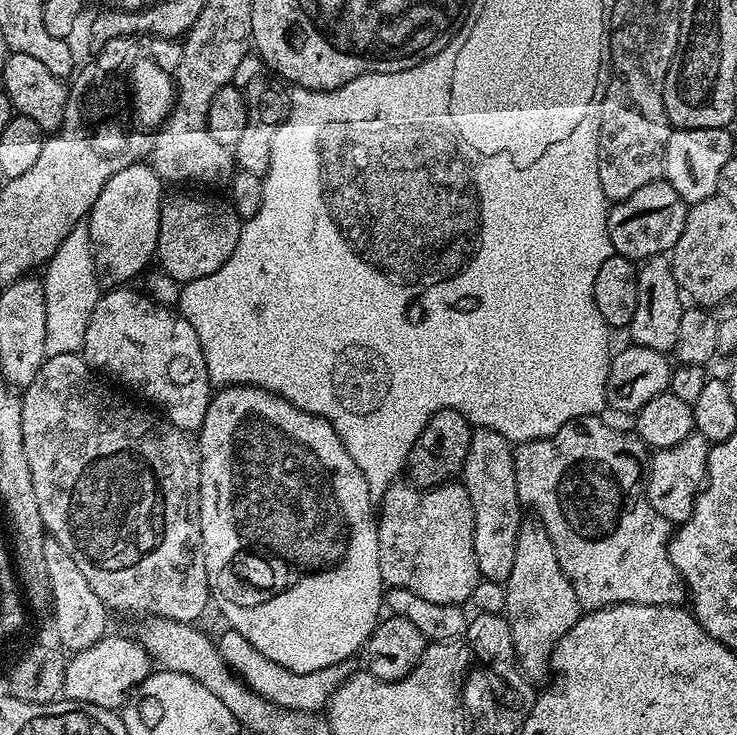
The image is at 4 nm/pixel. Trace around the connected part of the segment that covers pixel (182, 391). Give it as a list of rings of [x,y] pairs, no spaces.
[[[124,286],[105,291],[94,306],[94,314],[90,314],[82,355],[89,368],[105,377],[113,376],[117,385],[125,384],[129,393],[137,392],[141,396],[141,401],[149,400],[144,402],[157,404],[152,406],[159,409],[164,419],[174,426],[189,434],[199,433],[206,418],[208,403],[214,395],[214,385],[208,378],[206,358],[202,354],[198,334],[194,334],[194,326],[190,326],[190,322],[186,322],[179,311],[157,304],[144,292],[129,292]]]

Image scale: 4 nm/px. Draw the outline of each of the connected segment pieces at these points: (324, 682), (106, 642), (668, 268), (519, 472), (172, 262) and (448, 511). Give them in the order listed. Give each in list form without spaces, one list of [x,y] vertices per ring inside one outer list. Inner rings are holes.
[[[224,630],[224,633],[218,636],[218,647],[222,658],[229,664],[232,671],[245,684],[249,684],[259,696],[266,698],[271,704],[277,704],[279,708],[289,708],[299,712],[316,712],[323,709],[327,705],[328,699],[334,694],[334,690],[338,690],[340,683],[347,680],[350,675],[347,667],[338,664],[306,674],[291,672],[278,666],[278,662],[270,662],[270,658],[266,658],[266,654],[254,650],[254,646],[250,646],[250,642],[246,642],[246,638],[242,638],[242,634],[231,630]]]
[[[105,634],[94,645],[77,651],[67,661],[63,695],[74,702],[120,710],[153,670],[154,661],[139,639]]]
[[[662,255],[651,256],[649,260],[643,261],[639,265],[636,281],[638,306],[634,306],[634,318],[628,324],[627,335],[632,335],[632,344],[665,354],[671,353],[678,342],[678,326],[682,323],[682,314],[686,307],[678,282],[672,273],[671,259]]]
[[[599,415],[584,416],[581,420],[571,420],[558,434],[547,436],[541,440],[531,440],[519,445],[514,452],[514,482],[518,490],[518,498],[525,509],[536,512],[535,519],[550,534],[550,542],[554,546],[554,554],[558,554],[558,566],[566,574],[570,586],[574,586],[574,594],[578,594],[581,609],[609,608],[611,604],[674,604],[683,605],[686,600],[686,589],[680,571],[673,566],[668,557],[668,541],[674,535],[673,525],[668,523],[654,506],[650,506],[646,495],[646,461],[649,449],[640,441],[639,436],[631,431],[619,432],[611,428]]]
[[[176,192],[165,195],[160,204],[160,225],[158,226],[158,246],[156,256],[159,267],[170,274],[170,278],[187,282],[206,278],[214,274],[234,254],[234,246],[238,246],[242,221],[235,207],[227,199],[215,200],[212,196],[191,196],[188,192]]]
[[[397,482],[390,485],[386,494],[378,502],[378,566],[382,566],[382,578],[388,588],[405,588],[414,590],[414,594],[426,598],[429,602],[442,602],[443,604],[467,605],[474,594],[474,586],[478,586],[481,574],[478,562],[474,558],[474,506],[470,502],[470,494],[465,490],[463,483],[449,482],[440,484],[436,488],[417,488],[411,482]]]

